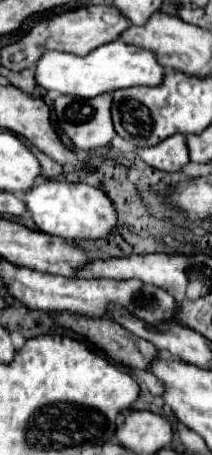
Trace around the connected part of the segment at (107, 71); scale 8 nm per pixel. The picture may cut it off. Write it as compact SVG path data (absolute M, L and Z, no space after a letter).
M119 39L97 47L85 57L61 53L61 51L47 51L39 59L37 73L35 73L35 79L43 89L59 91L63 95L73 95L73 97L83 97L83 99L91 99L101 93L113 93L117 89L135 87L135 85L155 87L163 81L163 77L165 77L165 69L159 65L157 55L153 51L127 45Z

